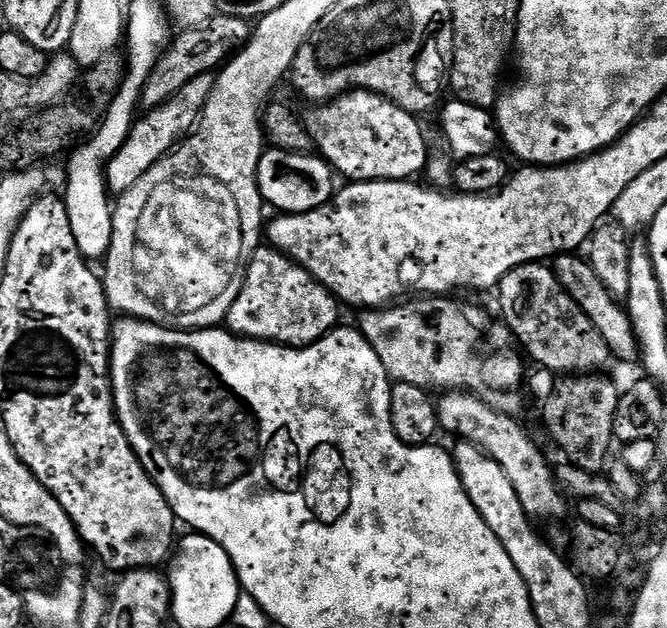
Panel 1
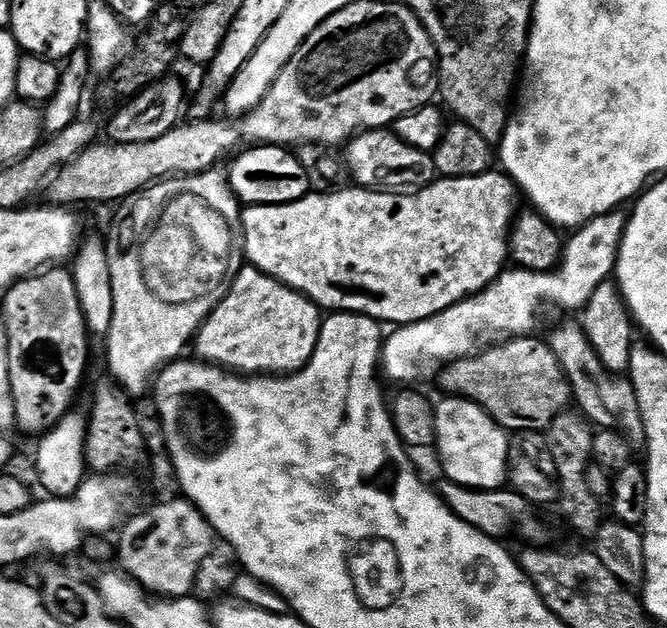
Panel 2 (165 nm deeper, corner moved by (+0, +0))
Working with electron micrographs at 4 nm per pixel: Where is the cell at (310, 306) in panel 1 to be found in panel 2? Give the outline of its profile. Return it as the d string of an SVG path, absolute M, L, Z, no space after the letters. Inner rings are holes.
M245 266L234 278L226 298L213 312L194 337L195 355L203 363L215 364L237 374L291 374L301 372L310 362L318 346L322 309L309 296L267 276L262 270Z

